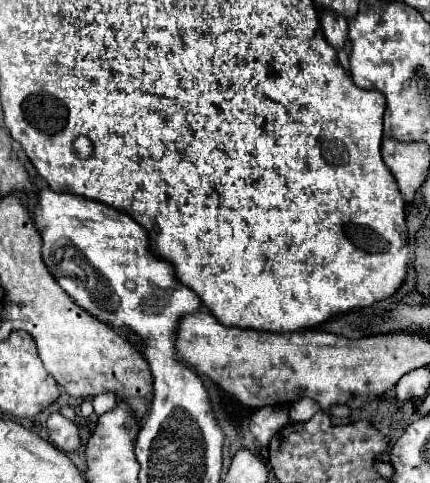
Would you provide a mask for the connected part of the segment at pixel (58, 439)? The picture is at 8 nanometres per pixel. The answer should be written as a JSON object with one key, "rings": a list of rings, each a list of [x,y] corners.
{"rings":[[[53,412],[47,420],[49,426],[49,440],[63,452],[75,452],[79,448],[83,448],[83,440],[79,434],[79,426],[65,418],[59,412]]]}

